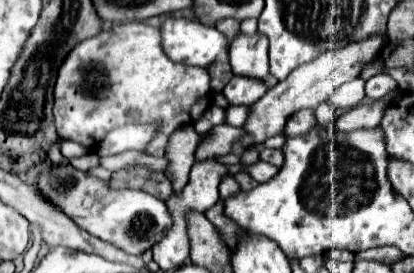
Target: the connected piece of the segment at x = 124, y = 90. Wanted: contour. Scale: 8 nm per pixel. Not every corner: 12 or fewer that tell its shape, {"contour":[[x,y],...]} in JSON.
{"contour":[[118,24],[58,70],[60,138],[94,150],[158,124],[146,152],[210,106],[206,68],[170,62],[162,32]]}

